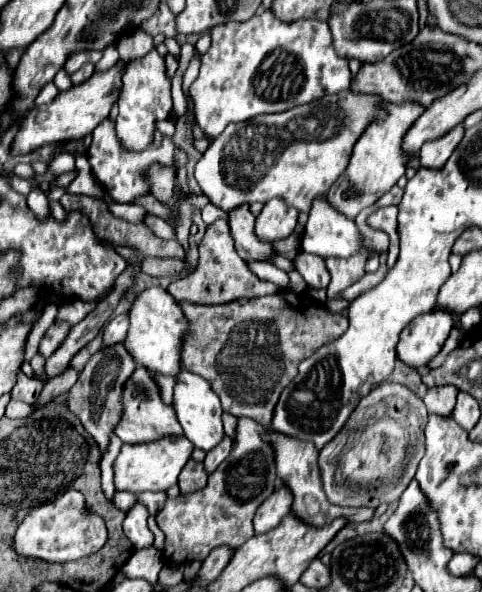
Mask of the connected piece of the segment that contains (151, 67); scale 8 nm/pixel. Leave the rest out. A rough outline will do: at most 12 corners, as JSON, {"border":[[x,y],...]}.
{"border":[[156,49],[126,65],[116,133],[130,151],[172,109]]}

